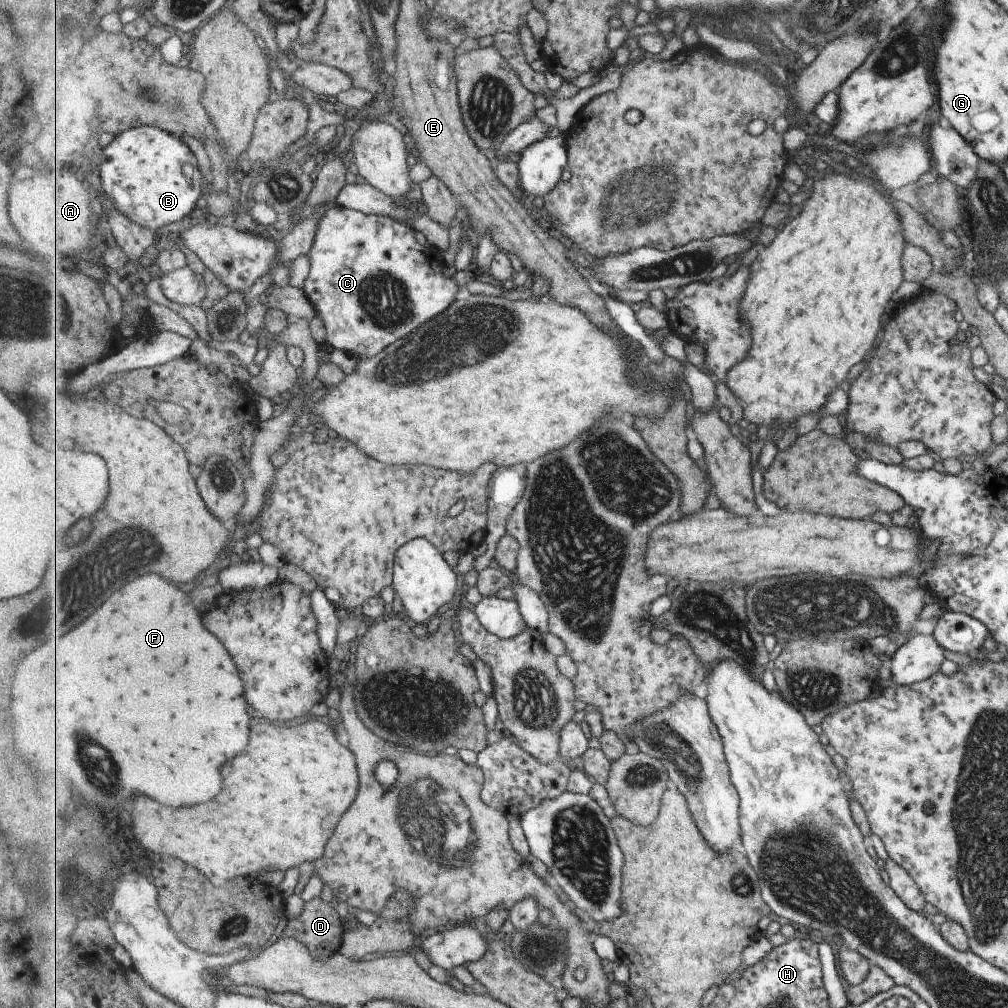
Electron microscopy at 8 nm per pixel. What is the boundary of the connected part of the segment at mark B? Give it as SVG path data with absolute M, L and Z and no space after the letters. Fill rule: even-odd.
M151 125L133 127L114 137L104 148L100 174L117 210L152 233L185 221L203 194L203 174L189 146L177 135Z

